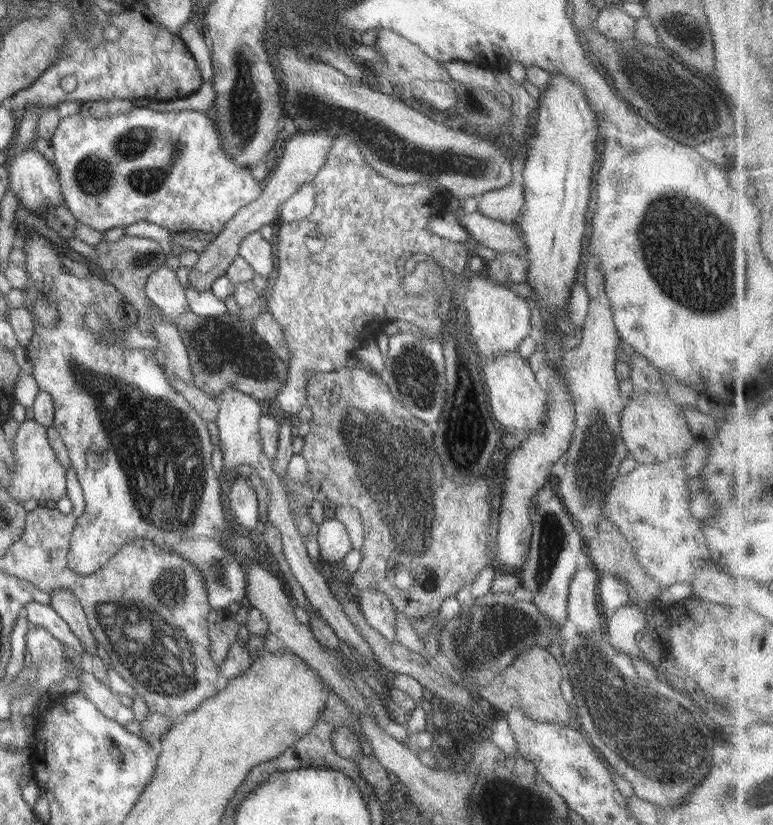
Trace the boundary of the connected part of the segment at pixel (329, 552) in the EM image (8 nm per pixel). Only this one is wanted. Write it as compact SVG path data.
M324 519L318 528L317 544L319 556L323 560L342 561L344 556L353 549L346 527L339 520Z

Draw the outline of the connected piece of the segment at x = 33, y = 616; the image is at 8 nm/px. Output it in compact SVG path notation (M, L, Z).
M29 602L25 606L25 617L30 625L45 628L62 644L73 648L76 653L85 653L81 640L70 630L69 624L50 606Z

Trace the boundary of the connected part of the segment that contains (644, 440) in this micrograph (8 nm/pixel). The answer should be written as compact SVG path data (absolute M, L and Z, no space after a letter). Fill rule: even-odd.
M635 388L621 412L621 435L637 465L662 463L674 455L684 455L698 439L690 434L683 408L666 395L652 394Z

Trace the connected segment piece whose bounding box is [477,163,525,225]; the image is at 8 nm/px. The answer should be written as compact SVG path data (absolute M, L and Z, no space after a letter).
M516 163L510 184L478 196L477 210L492 220L515 225L525 208L522 167Z

